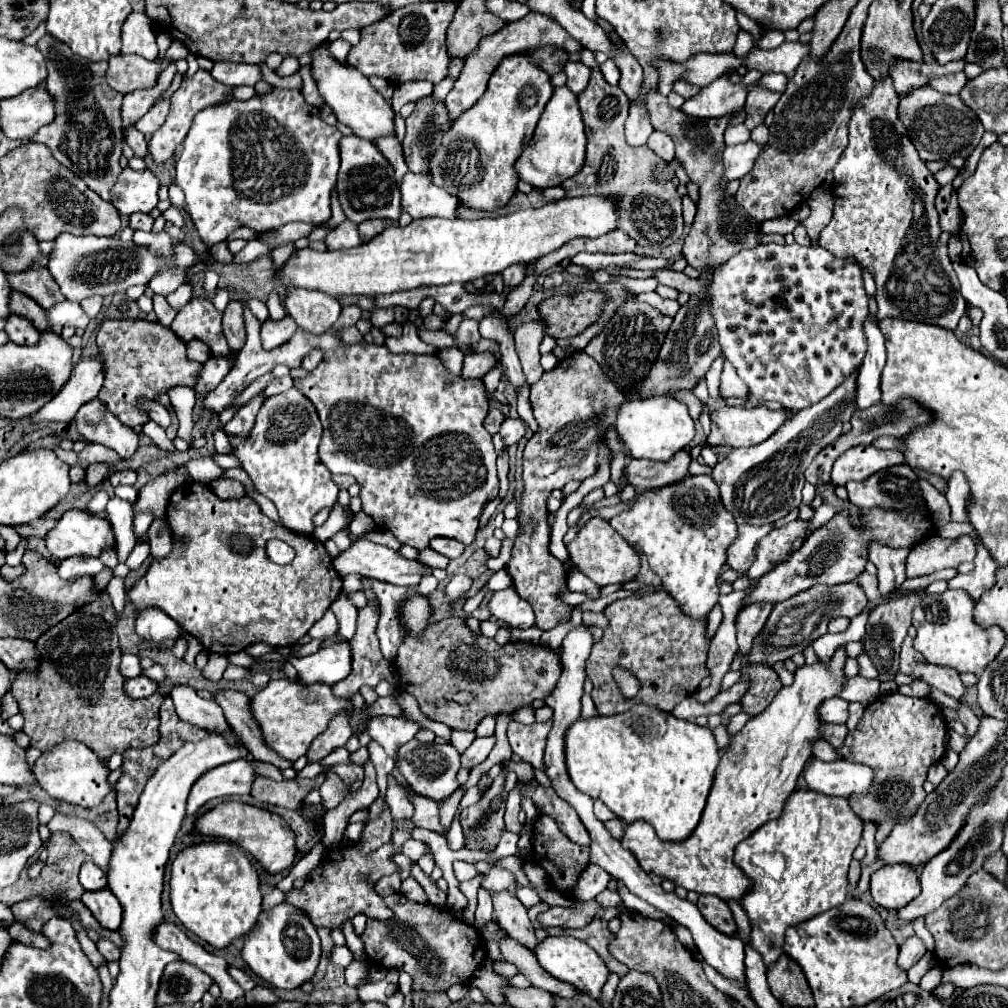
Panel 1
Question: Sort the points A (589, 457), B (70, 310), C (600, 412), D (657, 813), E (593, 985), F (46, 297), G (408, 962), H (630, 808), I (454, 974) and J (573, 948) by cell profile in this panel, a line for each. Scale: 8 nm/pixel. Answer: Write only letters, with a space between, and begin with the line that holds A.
A C
B
D H
E J
F
G I

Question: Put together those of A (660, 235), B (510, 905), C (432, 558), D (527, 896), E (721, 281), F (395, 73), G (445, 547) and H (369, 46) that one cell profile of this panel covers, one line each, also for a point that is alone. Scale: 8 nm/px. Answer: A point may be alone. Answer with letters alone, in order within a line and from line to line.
A
B
C
D
E
F H
G

